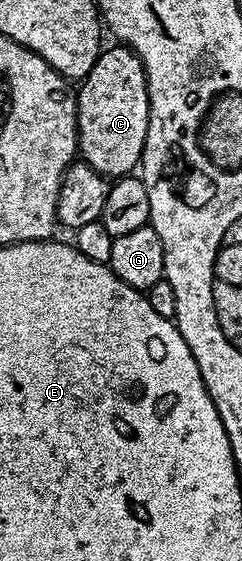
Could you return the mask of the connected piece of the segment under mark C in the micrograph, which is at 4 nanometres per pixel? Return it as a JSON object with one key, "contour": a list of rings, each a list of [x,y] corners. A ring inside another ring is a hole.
{"contour":[[[122,45],[108,46],[99,52],[99,59],[89,69],[87,76],[77,87],[77,129],[79,130],[79,150],[82,162],[87,163],[102,175],[127,177],[140,166],[145,149],[145,133],[149,129],[149,93],[145,69],[139,58]]]}

